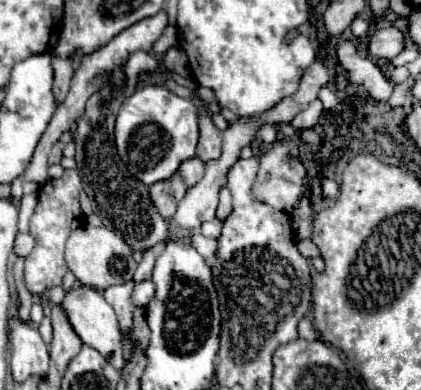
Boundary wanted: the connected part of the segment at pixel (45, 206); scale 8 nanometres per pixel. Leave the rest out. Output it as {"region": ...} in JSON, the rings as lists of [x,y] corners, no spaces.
{"region":[[[64,171],[60,179],[50,179],[40,187],[38,205],[34,209],[34,215],[30,217],[30,235],[36,239],[36,245],[32,253],[26,257],[26,267],[24,267],[24,283],[32,295],[42,295],[46,289],[60,285],[64,273],[68,271],[64,259],[64,245],[68,235],[82,225],[82,211],[78,201],[80,191],[82,191],[82,181],[78,171]]]}

